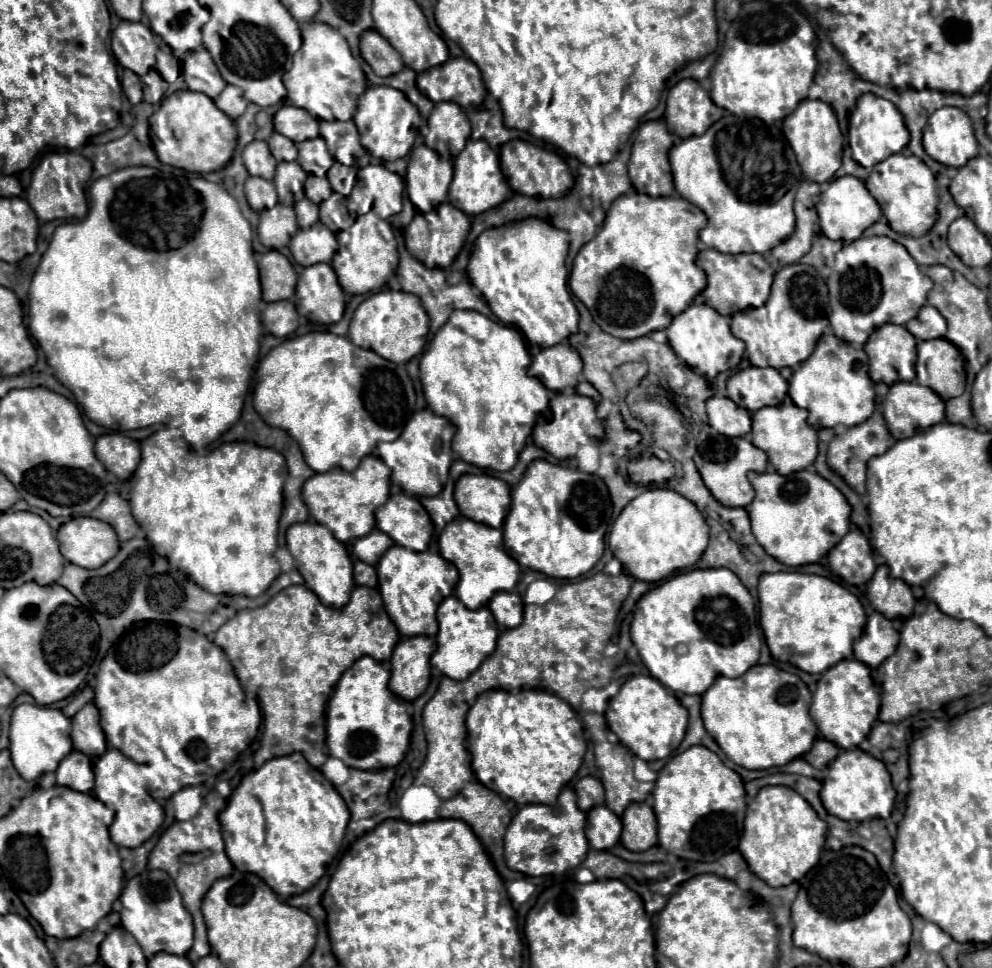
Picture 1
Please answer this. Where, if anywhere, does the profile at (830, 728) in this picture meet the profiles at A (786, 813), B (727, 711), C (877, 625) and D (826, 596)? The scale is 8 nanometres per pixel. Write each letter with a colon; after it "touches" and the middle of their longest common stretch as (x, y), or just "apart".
A: apart
B: touches (811, 716)
C: touches (861, 662)
D: touches (836, 663)

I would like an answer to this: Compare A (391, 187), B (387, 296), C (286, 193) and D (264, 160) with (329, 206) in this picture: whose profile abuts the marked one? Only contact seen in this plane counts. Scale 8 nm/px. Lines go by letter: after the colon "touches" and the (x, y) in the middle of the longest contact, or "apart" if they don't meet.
A: touches (348, 210)
B: apart
C: apart
D: apart

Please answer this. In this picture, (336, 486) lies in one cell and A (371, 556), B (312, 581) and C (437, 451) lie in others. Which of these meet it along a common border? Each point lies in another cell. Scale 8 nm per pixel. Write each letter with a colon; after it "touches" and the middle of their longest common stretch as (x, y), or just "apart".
A: touches (364, 535)
B: touches (328, 528)
C: touches (388, 468)

